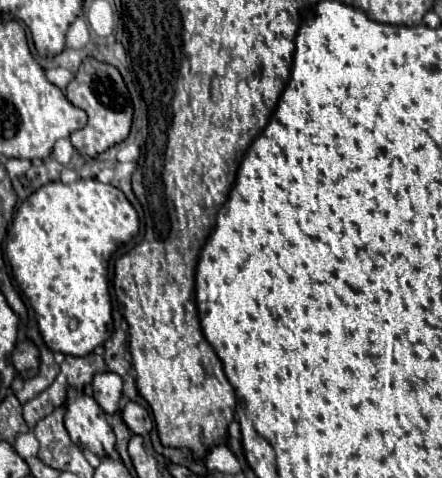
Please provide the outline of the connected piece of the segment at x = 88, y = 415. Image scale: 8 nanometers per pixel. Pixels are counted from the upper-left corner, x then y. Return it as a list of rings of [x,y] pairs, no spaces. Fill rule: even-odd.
[[[68,389],[66,393],[64,427],[78,447],[90,449],[98,457],[114,453],[116,439],[106,421],[106,413],[82,389]]]

